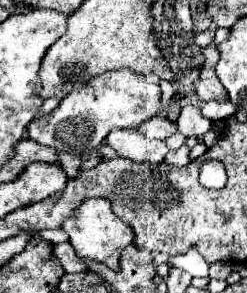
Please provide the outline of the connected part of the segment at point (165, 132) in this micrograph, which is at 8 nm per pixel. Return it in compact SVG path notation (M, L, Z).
M150 117L148 121L144 121L140 125L140 131L144 131L146 135L150 137L156 137L156 139L166 139L170 137L172 133L178 131L176 123L172 123L170 119L164 119L164 117Z

